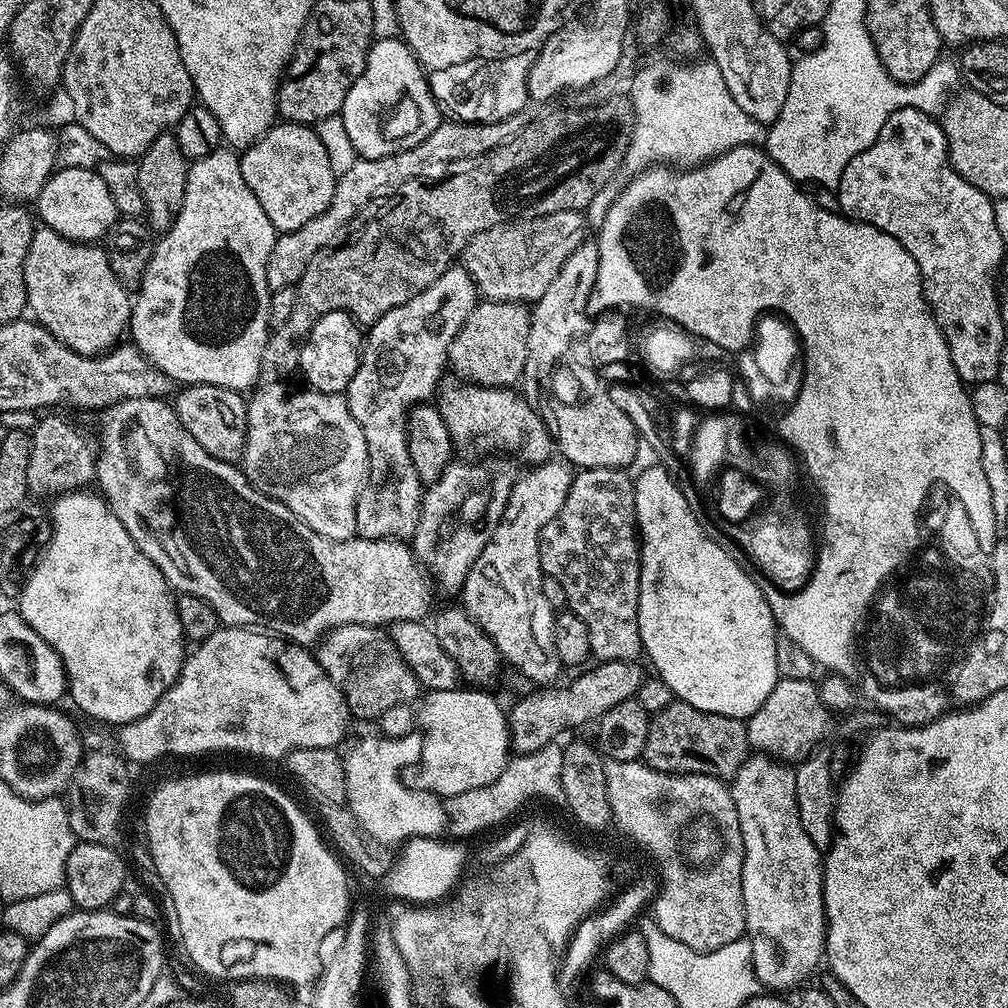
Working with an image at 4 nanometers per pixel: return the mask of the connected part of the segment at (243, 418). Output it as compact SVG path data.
M190 384L175 393L174 407L182 426L190 430L194 442L198 442L206 454L227 464L236 464L243 457L248 429L248 400L241 393L222 386Z

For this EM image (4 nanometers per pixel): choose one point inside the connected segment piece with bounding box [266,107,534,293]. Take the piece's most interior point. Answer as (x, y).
(366, 181)

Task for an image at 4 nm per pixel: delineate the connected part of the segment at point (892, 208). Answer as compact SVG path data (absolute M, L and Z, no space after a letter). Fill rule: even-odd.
M917 108L894 110L886 118L882 134L846 166L834 196L840 203L839 211L849 221L869 224L875 231L887 234L888 239L902 242L906 255L918 266L922 295L936 319L936 327L942 330L952 369L961 381L968 386L995 381L1000 375L1000 351L1006 342L1006 321L1000 317L998 295L998 277L1000 265L1006 260L1006 246L1002 234L998 234L998 222L994 222L993 201L954 170L939 119Z

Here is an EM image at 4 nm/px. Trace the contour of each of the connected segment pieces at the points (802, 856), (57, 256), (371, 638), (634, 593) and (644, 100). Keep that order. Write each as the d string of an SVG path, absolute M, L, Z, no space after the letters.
M765 754L749 755L748 761L731 777L730 787L744 835L742 902L746 939L752 944L753 968L765 989L784 994L787 988L799 989L805 983L803 980L822 964L826 956L822 852L815 848L799 821L795 774L787 763Z
M40 226L32 236L30 250L24 259L24 273L28 295L27 311L37 324L54 334L58 342L70 346L70 350L83 356L103 355L121 343L123 336L120 335L129 331L134 300L129 289L125 288L122 282L118 282L118 278L114 278L108 253L103 247L95 243L80 244L77 240L66 239L52 228Z
M347 624L333 628L319 641L314 655L320 661L324 673L344 695L349 713L355 719L357 716L360 720L375 721L391 708L408 704L412 699L415 701L421 695L422 687L418 678L383 627Z
M588 466L577 471L572 478L570 494L566 494L566 502L562 502L562 510L546 522L546 526L540 535L540 570L543 575L554 578L562 585L562 590L566 590L568 608L582 622L586 622L586 630L590 634L590 646L592 656L597 661L606 660L626 660L629 662L637 659L642 652L640 642L640 631L638 630L638 598L640 597L640 541L638 539L638 529L636 526L636 486L634 480L628 476L627 471L620 466Z
M710 58L703 59L692 62L697 64L692 64L689 68L683 68L680 65L683 63L672 62L676 64L652 64L635 73L630 93L634 106L634 134L624 155L622 168L625 173L643 172L657 162L668 166L695 166L738 146L760 146L767 141L767 127L750 118L746 110L742 110L742 106L734 102L734 94L730 94L730 89L726 87L722 70L718 70L718 66Z

